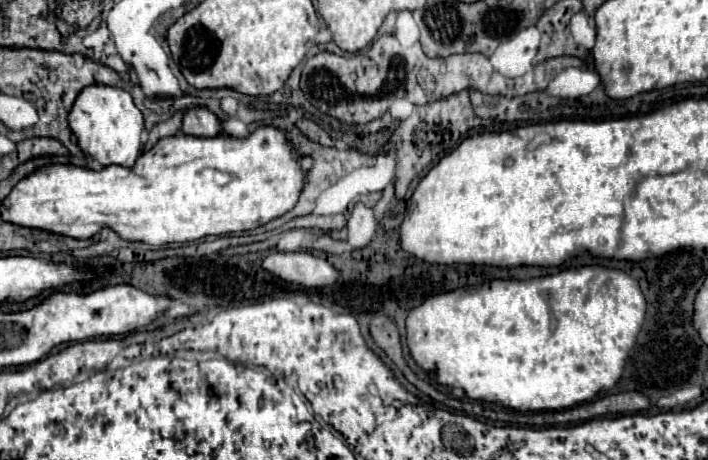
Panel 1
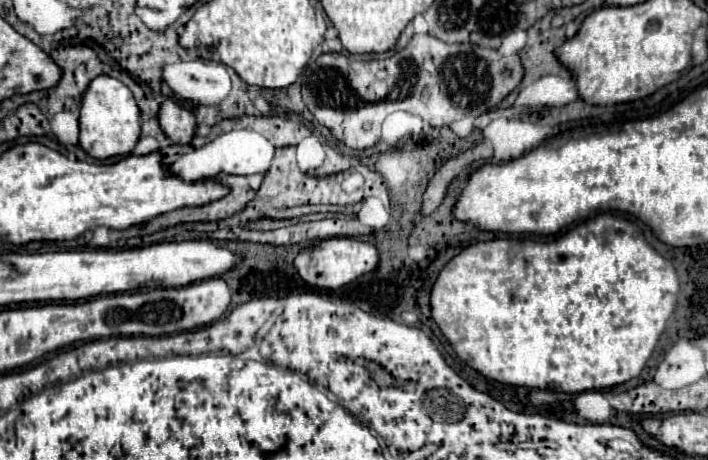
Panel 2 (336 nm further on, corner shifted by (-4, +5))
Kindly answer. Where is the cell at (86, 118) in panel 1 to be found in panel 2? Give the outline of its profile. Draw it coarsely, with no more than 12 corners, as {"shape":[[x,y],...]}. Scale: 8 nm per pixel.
{"shape":[[117,78],[83,98],[79,146],[105,160],[133,152],[141,112]]}

